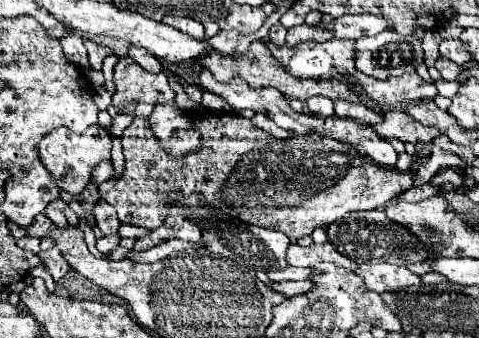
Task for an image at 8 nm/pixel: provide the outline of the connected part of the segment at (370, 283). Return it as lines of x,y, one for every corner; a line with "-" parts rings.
366,262
358,266
356,274
362,278
366,290
384,294
384,292
398,292
406,286
422,286
420,276
412,274
406,266
394,266
388,262

